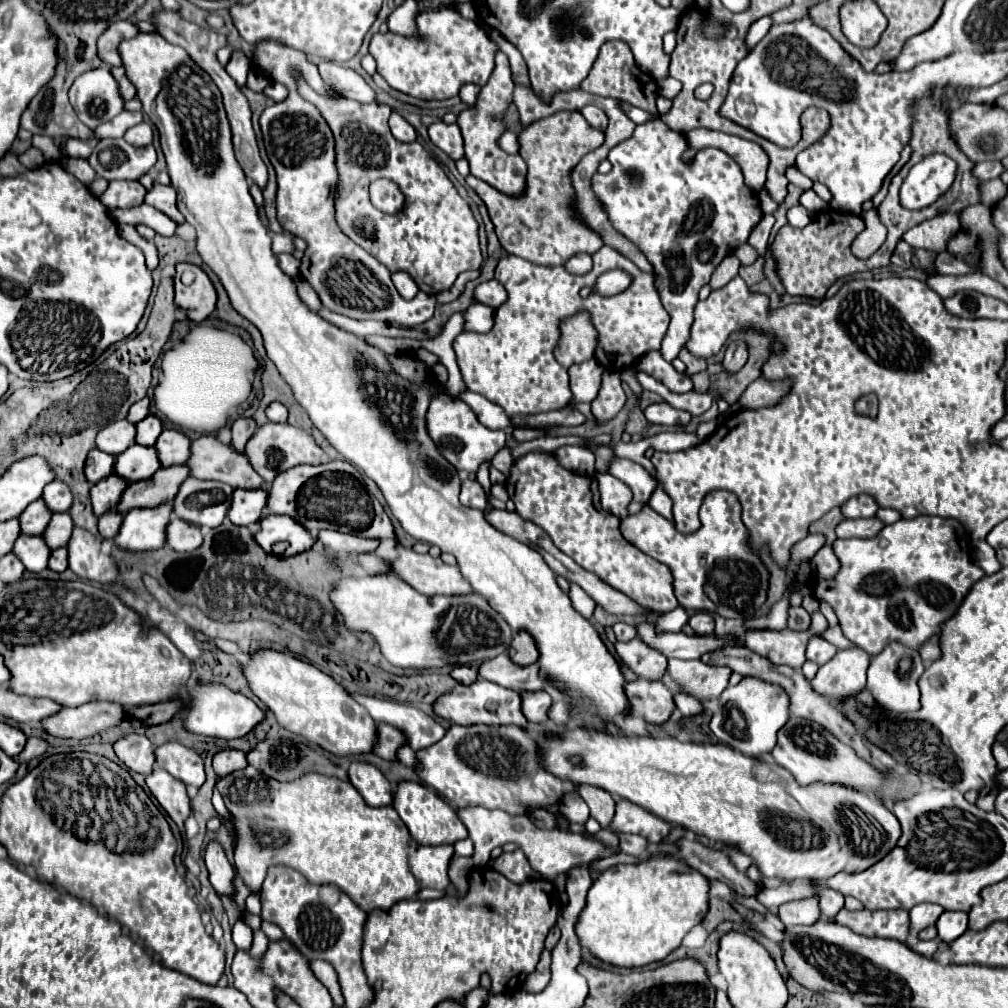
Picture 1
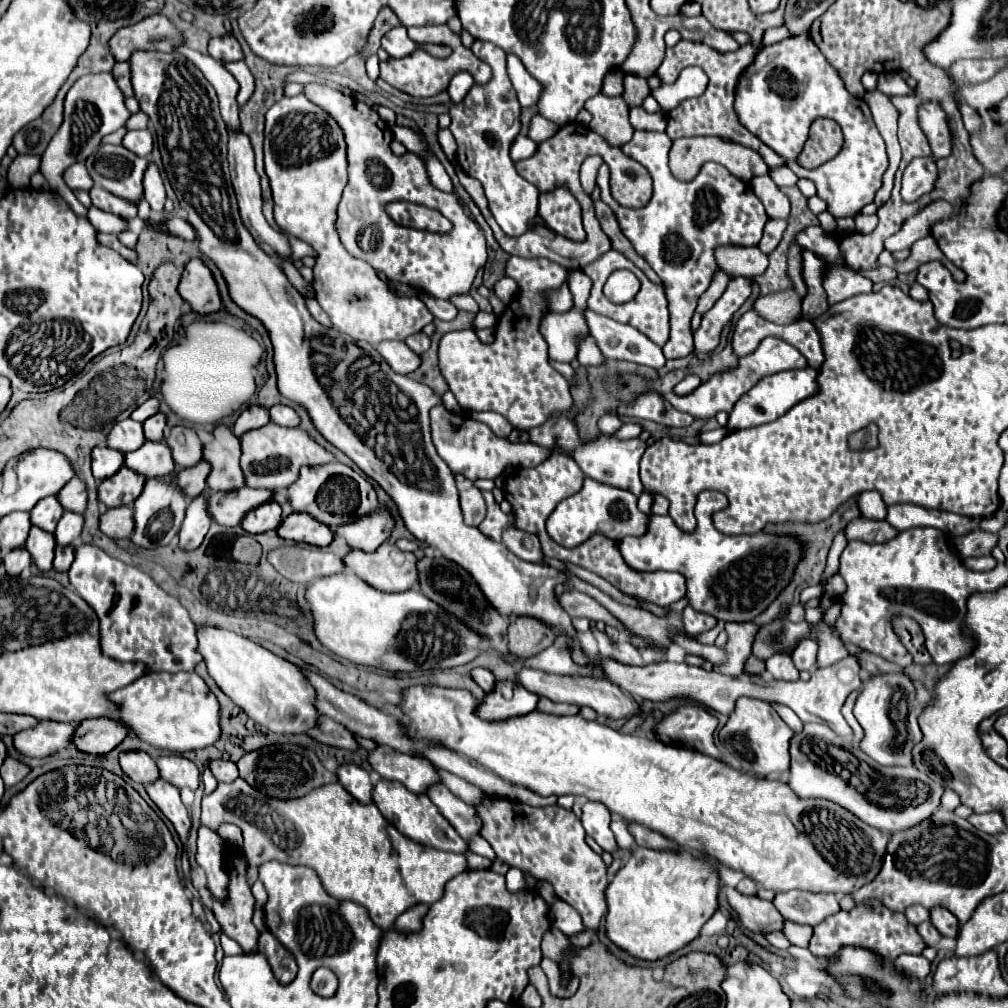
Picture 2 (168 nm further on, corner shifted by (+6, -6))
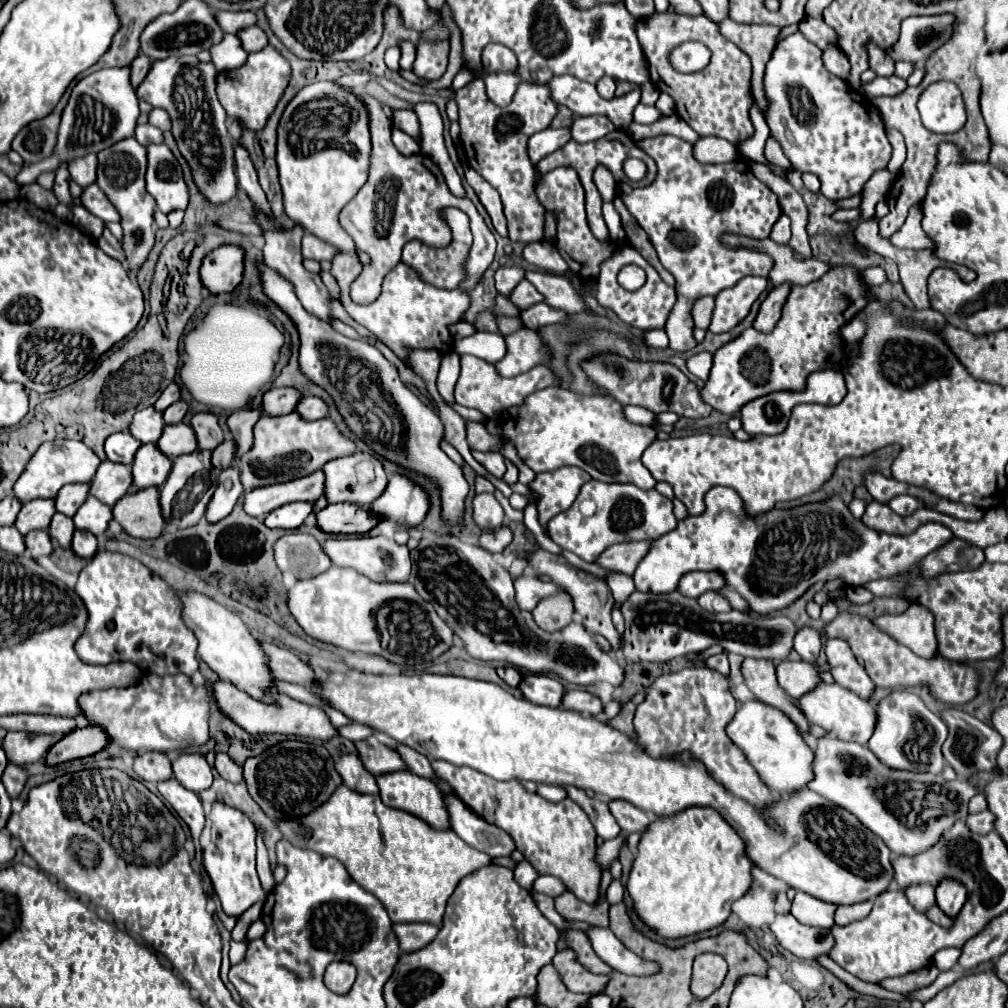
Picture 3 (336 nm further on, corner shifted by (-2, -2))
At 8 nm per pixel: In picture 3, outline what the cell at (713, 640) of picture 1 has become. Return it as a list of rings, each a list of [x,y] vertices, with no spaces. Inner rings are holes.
[[[528,573],[520,575],[514,581],[514,587],[516,587],[516,601],[518,601],[520,609],[528,609],[528,611],[532,611],[538,601],[562,591],[562,587],[556,585],[554,581],[542,581]]]

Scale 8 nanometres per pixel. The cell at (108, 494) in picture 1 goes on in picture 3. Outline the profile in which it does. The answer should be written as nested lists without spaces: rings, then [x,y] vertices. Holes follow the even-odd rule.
[[[142,445],[132,463],[134,489],[160,487],[166,481],[170,467],[172,467],[172,459],[164,457],[156,449],[156,445]]]

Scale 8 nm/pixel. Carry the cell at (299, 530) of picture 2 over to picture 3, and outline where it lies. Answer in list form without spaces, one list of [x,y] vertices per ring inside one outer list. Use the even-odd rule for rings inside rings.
[[[328,505],[316,513],[316,525],[326,533],[360,535],[370,531],[376,523],[376,515],[362,511],[358,505]]]

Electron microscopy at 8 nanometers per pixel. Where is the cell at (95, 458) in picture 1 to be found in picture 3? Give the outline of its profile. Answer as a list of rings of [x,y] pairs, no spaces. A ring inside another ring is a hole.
[[[114,433],[104,443],[106,457],[122,465],[132,465],[134,453],[138,451],[138,447],[140,447],[140,441],[136,441],[130,433]]]

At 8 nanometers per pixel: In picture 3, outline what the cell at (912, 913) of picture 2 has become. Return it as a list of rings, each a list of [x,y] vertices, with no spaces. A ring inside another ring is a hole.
[[[914,885],[912,889],[906,889],[904,895],[908,897],[908,903],[920,913],[926,913],[934,905],[934,889],[930,885]]]

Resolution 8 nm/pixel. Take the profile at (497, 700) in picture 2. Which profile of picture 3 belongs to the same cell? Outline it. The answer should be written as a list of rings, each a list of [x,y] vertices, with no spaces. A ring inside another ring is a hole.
[[[530,673],[522,677],[518,689],[526,701],[534,705],[548,705],[548,707],[560,707],[560,697],[564,695],[564,689],[558,681]]]

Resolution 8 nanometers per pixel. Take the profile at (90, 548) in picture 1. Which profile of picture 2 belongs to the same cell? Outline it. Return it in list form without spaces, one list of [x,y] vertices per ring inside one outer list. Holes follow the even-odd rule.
[[[78,545],[68,575],[72,589],[92,605],[100,619],[100,649],[104,655],[116,661],[140,661],[154,673],[192,671],[202,661],[196,653],[196,625],[188,611],[138,567],[110,557],[100,547]]]

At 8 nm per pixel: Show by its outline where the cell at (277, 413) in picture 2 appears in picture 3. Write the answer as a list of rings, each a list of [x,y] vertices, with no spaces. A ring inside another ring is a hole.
[[[302,397],[294,409],[304,421],[316,421],[328,415],[328,407],[318,397]]]

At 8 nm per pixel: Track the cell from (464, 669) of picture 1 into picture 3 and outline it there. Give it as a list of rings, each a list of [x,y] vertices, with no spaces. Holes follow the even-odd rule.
[[[498,667],[496,673],[498,673],[498,677],[500,677],[506,685],[510,685],[510,687],[518,687],[520,677],[522,677],[514,667]]]

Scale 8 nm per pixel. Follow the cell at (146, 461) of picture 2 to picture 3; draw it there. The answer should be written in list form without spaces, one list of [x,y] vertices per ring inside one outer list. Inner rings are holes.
[[[184,423],[166,425],[160,439],[156,441],[156,447],[160,453],[164,453],[170,459],[192,453],[196,449],[196,439],[192,437],[192,427],[184,425]]]

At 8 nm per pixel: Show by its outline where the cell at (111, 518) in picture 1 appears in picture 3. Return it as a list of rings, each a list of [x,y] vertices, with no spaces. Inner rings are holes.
[[[140,489],[128,493],[120,503],[114,505],[114,519],[132,537],[158,537],[164,527],[158,505],[158,489]]]

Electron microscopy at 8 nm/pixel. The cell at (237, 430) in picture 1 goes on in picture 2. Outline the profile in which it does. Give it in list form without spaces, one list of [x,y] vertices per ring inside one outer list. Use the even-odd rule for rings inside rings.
[[[254,403],[254,405],[250,405],[248,409],[244,409],[240,413],[238,421],[234,423],[234,433],[236,433],[236,437],[240,437],[242,433],[246,433],[250,429],[258,429],[258,427],[262,427],[266,423],[270,423],[268,409],[262,407],[260,403]]]

